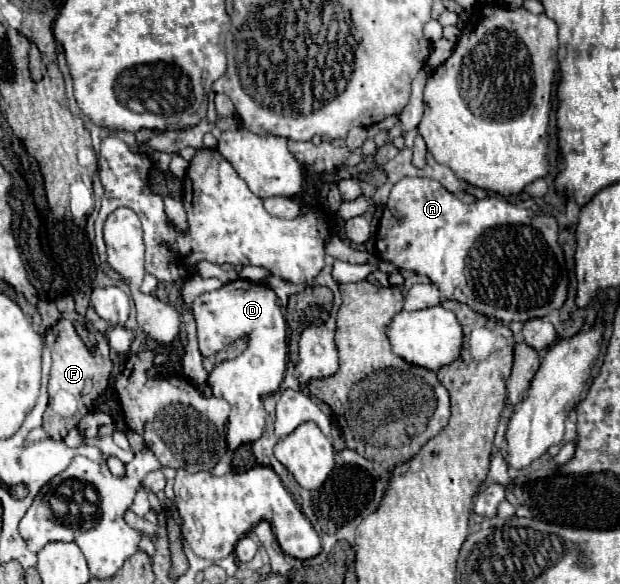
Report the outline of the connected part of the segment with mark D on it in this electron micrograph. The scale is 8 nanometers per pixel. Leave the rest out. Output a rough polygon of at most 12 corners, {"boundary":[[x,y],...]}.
{"boundary":[[266,284],[196,298],[203,357],[248,336],[208,374],[232,406],[228,448],[262,436],[262,398],[286,370],[286,320]]}

